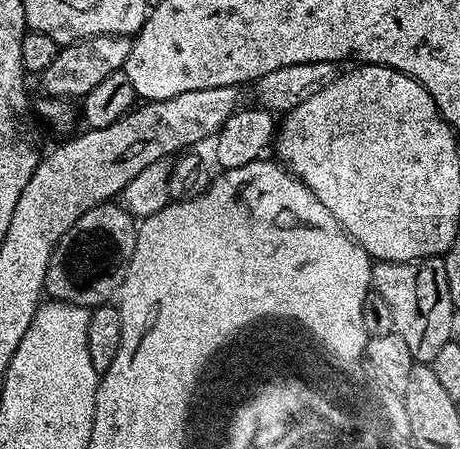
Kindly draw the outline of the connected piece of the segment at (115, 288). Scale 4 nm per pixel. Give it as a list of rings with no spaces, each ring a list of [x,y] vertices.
[[[122,203],[93,206],[85,210],[55,244],[45,270],[43,291],[53,300],[88,310],[95,308],[110,297],[107,296],[110,292],[111,295],[118,293],[136,246],[137,220]]]

